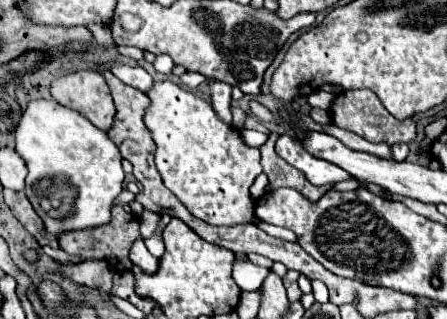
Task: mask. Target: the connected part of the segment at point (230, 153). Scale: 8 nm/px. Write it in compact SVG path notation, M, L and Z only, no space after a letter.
M169 79L157 81L153 89L147 93L147 97L151 99L151 105L147 107L145 125L149 127L153 141L157 145L155 163L157 163L157 171L163 177L167 189L171 189L195 217L203 219L209 225L255 223L257 221L255 203L249 195L249 187L253 185L255 177L261 173L259 149L251 149L245 143L241 143L237 129L219 121L207 99L201 99L195 93L189 93L177 87L177 83Z

